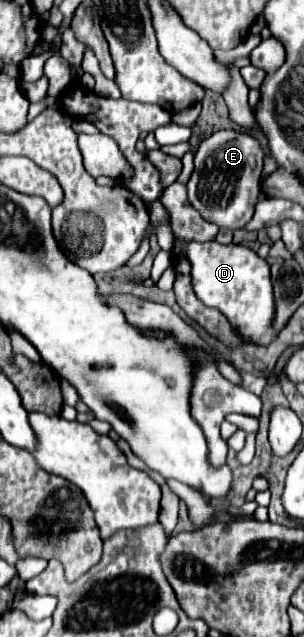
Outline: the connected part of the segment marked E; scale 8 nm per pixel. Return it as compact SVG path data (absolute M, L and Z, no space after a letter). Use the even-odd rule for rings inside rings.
M218 130L202 140L194 154L194 172L186 184L190 204L200 216L220 228L238 230L250 222L254 206L260 200L260 174L264 150L260 142L236 130Z

